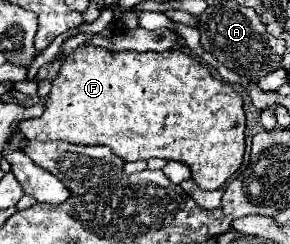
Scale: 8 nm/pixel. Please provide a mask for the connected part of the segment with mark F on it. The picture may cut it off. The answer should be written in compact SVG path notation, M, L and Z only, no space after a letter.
M78 46L60 66L58 78L40 118L18 124L28 140L66 140L84 146L110 146L124 162L164 158L178 160L192 170L192 178L204 190L218 190L240 168L244 156L244 110L242 94L214 78L210 70L192 56L172 52L108 52L106 48Z

